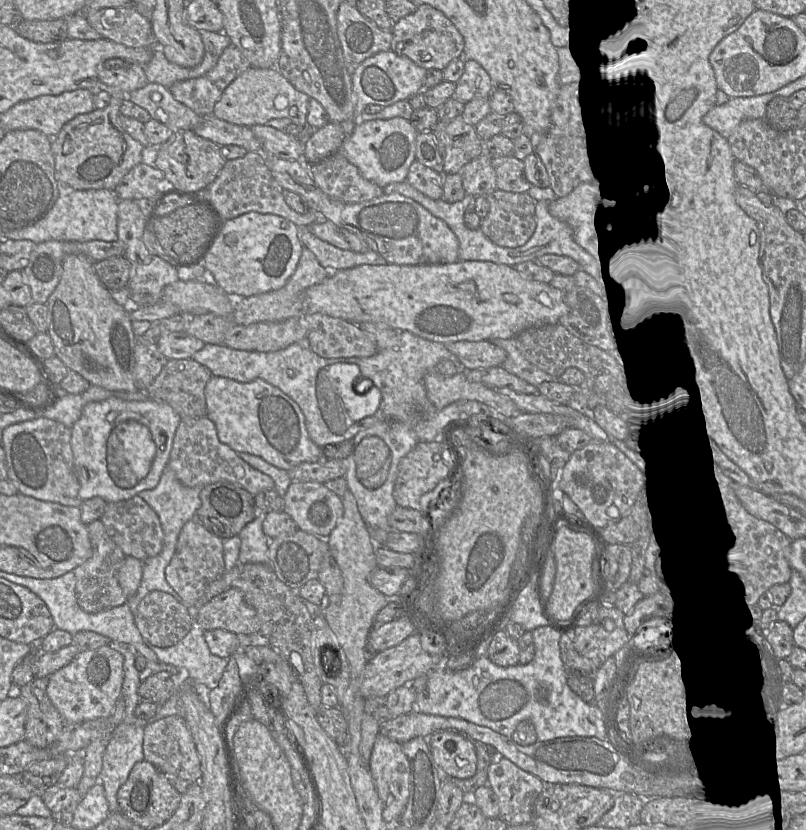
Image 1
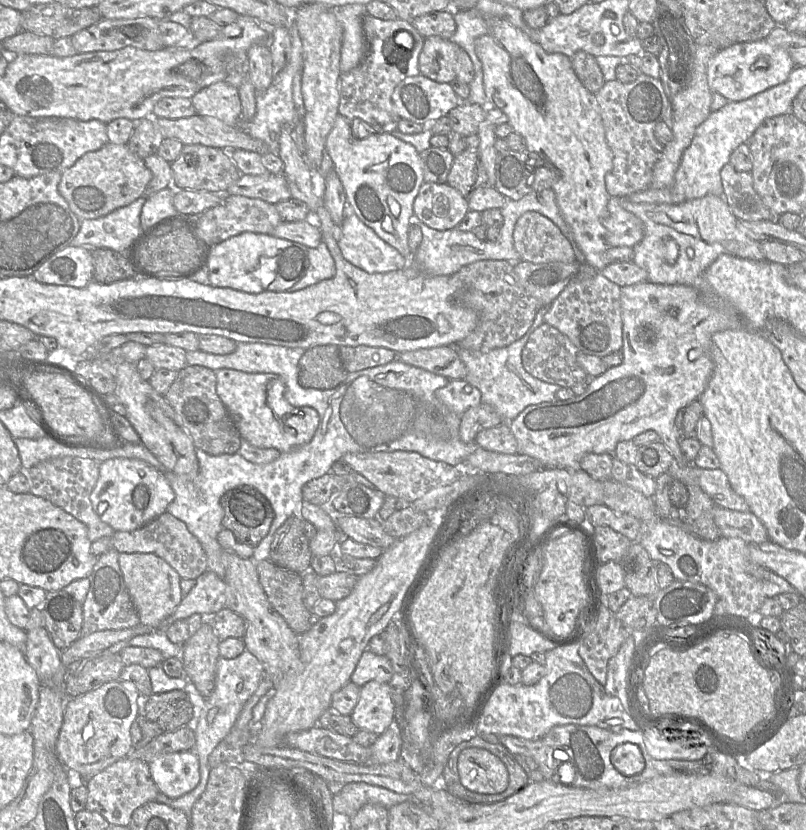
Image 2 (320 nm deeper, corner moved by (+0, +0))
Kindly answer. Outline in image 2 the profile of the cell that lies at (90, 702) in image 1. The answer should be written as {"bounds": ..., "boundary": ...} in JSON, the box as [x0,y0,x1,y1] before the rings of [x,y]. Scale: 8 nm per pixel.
{"bounds":[56,680,140,782],"boundary":[[[116,680],[66,700],[56,753],[67,770],[79,773],[86,782],[126,757],[133,748],[130,728],[140,714],[138,698],[132,683]]]}

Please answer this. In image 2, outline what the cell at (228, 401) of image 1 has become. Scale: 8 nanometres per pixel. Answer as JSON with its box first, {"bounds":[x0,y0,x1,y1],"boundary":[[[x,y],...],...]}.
{"bounds":[216,368,319,452],"boundary":[[[223,368],[216,372],[216,391],[233,418],[242,439],[258,448],[289,452],[310,442],[318,426],[319,415],[312,407],[297,408],[284,397],[285,385],[273,373],[246,373]]]}

